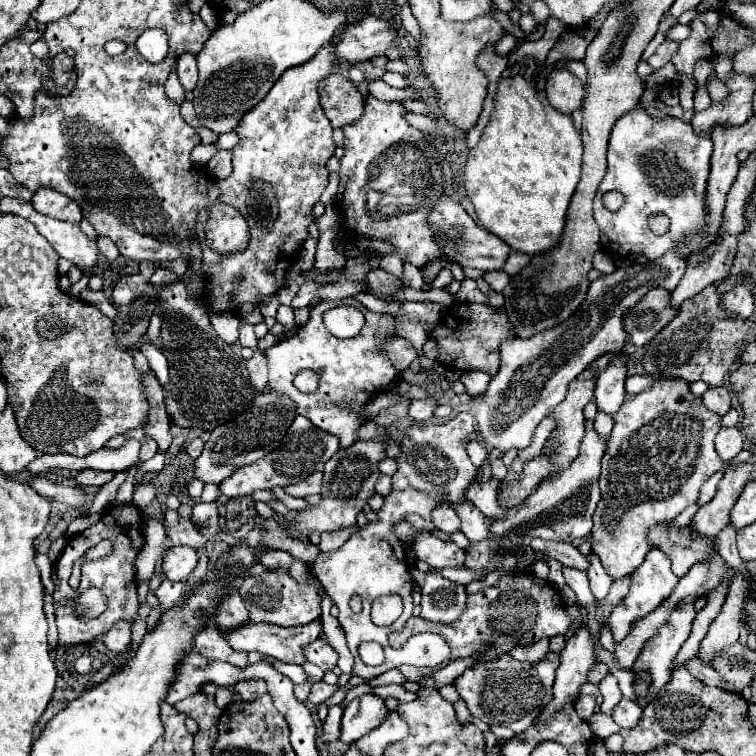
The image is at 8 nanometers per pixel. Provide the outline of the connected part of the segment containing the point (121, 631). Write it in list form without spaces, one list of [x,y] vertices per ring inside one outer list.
[[[116,622],[108,634],[104,634],[104,644],[112,654],[122,654],[130,648],[132,636],[130,636],[130,624],[128,622]]]

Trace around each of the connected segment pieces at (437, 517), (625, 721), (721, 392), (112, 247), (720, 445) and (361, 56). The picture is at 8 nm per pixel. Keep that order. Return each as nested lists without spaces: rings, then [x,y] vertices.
[[[438,506],[438,508],[434,508],[432,522],[436,524],[438,530],[442,530],[446,534],[452,534],[452,532],[460,530],[460,518],[456,516],[454,508],[450,508],[450,506]]]
[[[622,698],[612,710],[614,722],[618,726],[624,726],[624,728],[634,728],[640,722],[640,716],[642,716],[640,704],[636,700],[630,700],[630,698]]]
[[[724,386],[708,388],[706,394],[702,396],[702,400],[704,400],[706,408],[716,412],[718,416],[724,416],[724,412],[730,412],[730,408],[732,408],[732,394]]]
[[[104,236],[98,238],[98,248],[100,248],[100,254],[106,258],[106,264],[112,264],[112,262],[120,256],[116,244],[112,244],[112,242],[110,242],[108,238],[104,238]]]
[[[738,426],[730,428],[730,432],[718,432],[716,436],[716,452],[724,462],[732,460],[744,448],[744,436]]]
[[[364,16],[356,24],[350,24],[334,38],[336,58],[342,62],[364,62],[370,56],[380,56],[394,44],[394,32],[386,20],[376,16]]]

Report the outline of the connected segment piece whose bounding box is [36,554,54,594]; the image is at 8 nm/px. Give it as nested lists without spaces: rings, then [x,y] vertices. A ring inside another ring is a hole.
[[[38,554],[36,556],[36,564],[38,564],[38,568],[40,568],[41,581],[43,586],[46,588],[46,592],[48,594],[52,594],[54,592],[54,582],[52,582],[52,564],[50,564],[50,560],[48,560],[48,556],[42,556],[42,554]]]

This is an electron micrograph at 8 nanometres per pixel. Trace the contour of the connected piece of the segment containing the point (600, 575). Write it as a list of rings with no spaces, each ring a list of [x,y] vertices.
[[[588,554],[586,556],[590,560],[590,568],[586,570],[588,574],[588,580],[590,580],[590,590],[594,594],[594,598],[604,598],[610,590],[610,584],[612,584],[612,578],[606,574],[604,566],[600,564],[600,560],[596,558],[596,554]]]

